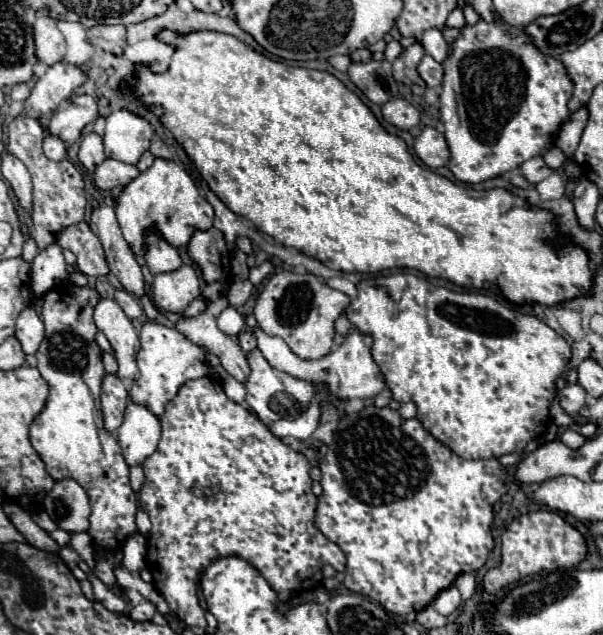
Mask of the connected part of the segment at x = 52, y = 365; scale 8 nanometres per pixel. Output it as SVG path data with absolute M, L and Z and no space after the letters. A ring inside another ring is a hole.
M71 282L57 284L51 292L45 294L43 302L43 324L45 324L45 338L37 350L37 370L49 384L49 398L41 414L31 424L31 444L41 456L41 460L47 466L47 472L53 480L61 478L73 478L83 486L83 490L89 496L91 502L91 516L89 516L89 534L99 550L107 552L119 552L127 538L137 532L135 526L135 514L137 514L137 496L131 490L129 484L129 466L125 464L121 456L121 448L117 440L105 432L103 428L103 414L95 398L99 398L101 378L105 374L103 362L101 362L101 348L95 342L97 326L93 322L93 308L97 304L97 292L93 288L77 288L71 286Z

